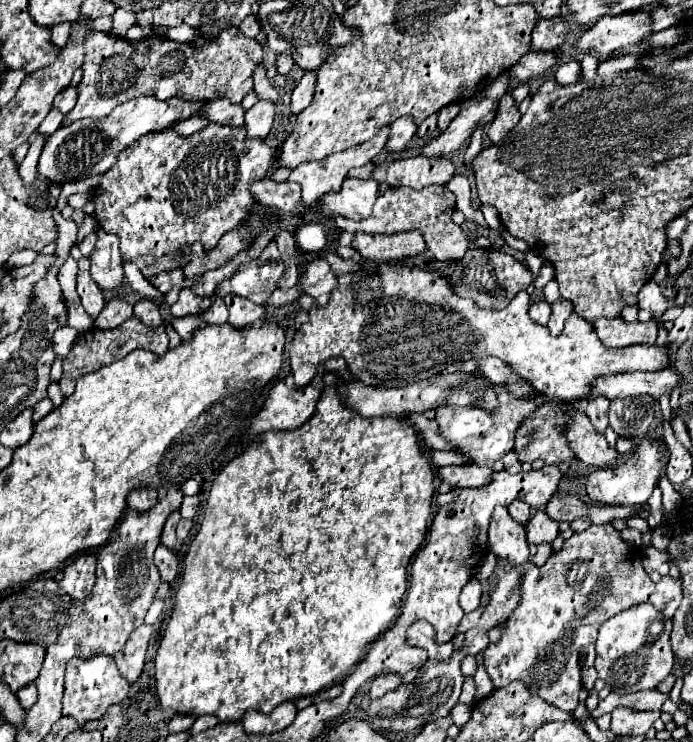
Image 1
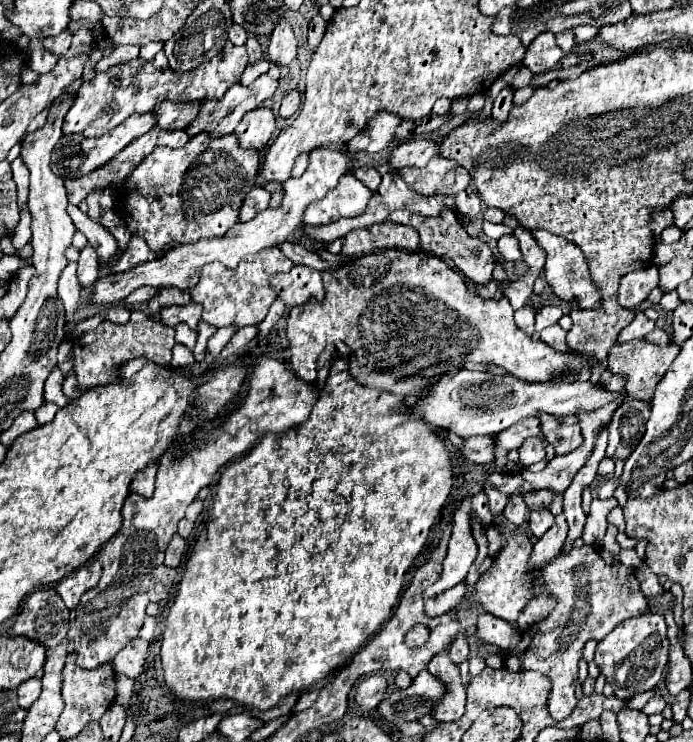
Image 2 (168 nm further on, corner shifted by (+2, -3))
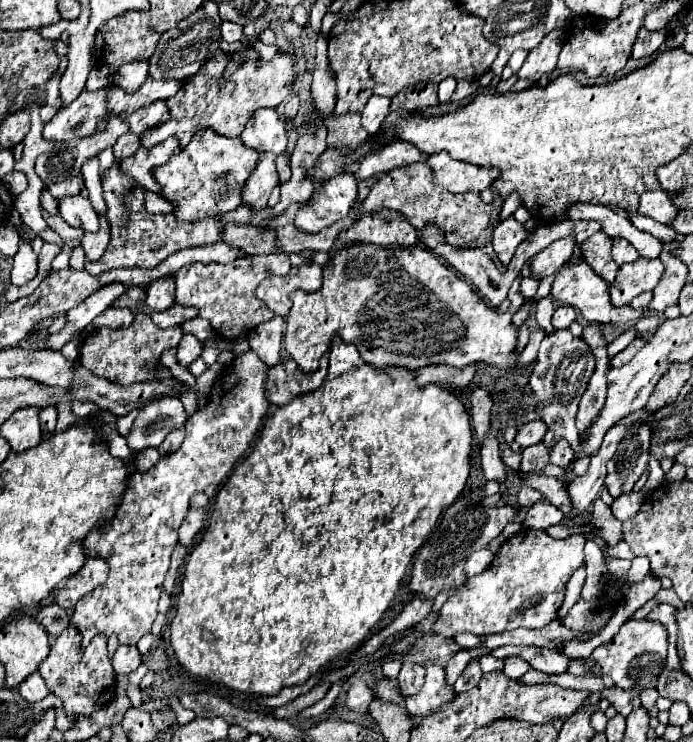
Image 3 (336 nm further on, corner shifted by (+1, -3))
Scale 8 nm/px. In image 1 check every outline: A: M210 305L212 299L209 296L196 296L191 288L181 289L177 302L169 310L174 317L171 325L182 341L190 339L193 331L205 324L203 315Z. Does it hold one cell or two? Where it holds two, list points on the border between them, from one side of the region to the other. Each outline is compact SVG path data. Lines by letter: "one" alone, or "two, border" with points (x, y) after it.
A: two, border (202, 315), (189, 313), (174, 318)

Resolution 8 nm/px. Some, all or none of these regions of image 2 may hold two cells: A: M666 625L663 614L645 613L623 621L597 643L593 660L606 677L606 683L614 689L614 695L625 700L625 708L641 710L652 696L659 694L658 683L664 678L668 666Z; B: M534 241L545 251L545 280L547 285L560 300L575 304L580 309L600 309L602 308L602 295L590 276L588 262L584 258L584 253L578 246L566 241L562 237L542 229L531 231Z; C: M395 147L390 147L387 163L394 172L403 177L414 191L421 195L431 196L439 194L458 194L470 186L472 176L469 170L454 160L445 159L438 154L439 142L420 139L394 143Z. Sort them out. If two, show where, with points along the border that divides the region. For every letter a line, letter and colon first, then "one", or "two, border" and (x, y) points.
A: two, border (657, 688), (638, 692), (625, 700)
B: one
C: two, border (438, 155), (436, 154), (420, 167), (406, 166), (396, 171)

